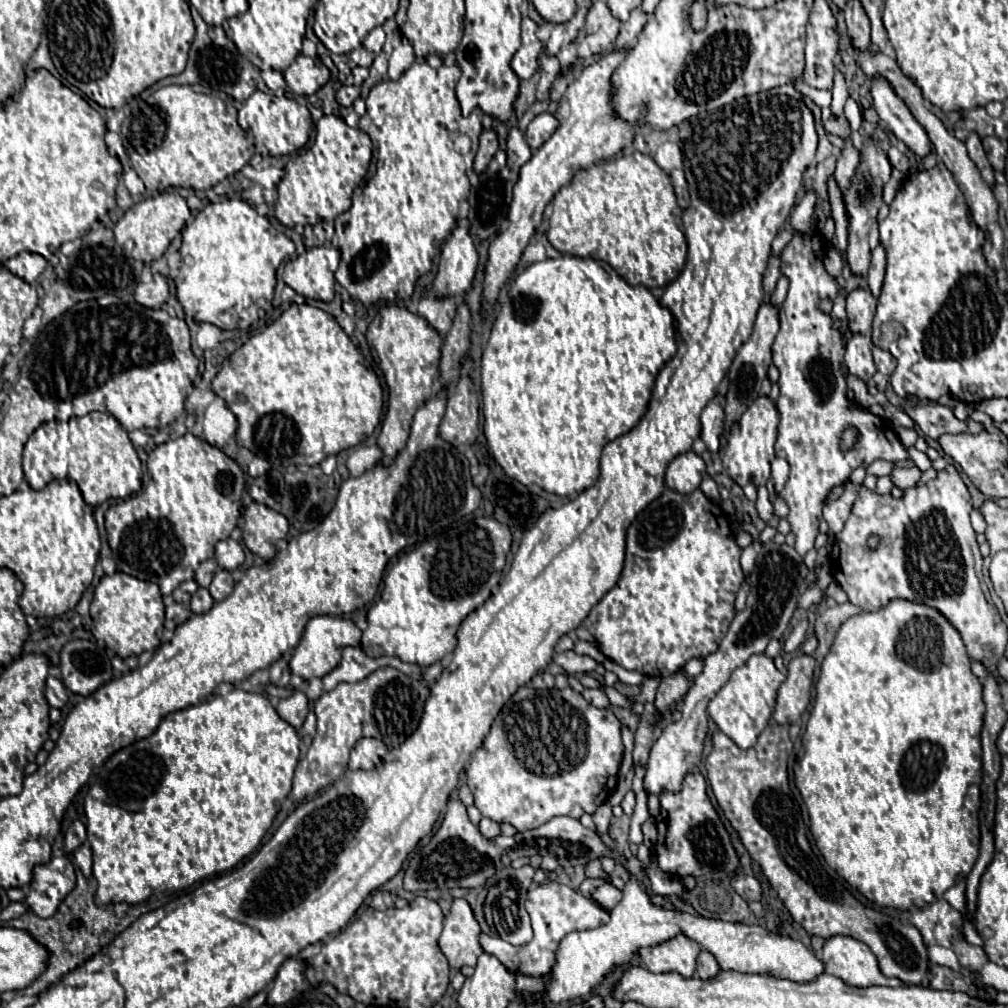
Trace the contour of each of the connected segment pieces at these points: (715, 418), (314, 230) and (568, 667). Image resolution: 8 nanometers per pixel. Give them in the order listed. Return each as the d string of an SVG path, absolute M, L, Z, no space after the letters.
M722 397L712 399L706 409L700 415L700 423L702 423L702 433L700 439L706 443L706 447L716 453L720 449L720 433L724 429L724 405L722 405Z
M306 225L304 227L304 245L306 249L318 247L326 243L326 233L322 229L322 225Z
M564 651L560 655L554 655L554 663L558 663L566 673L570 675L584 675L592 673L596 669L596 661L588 655L578 655L574 651Z

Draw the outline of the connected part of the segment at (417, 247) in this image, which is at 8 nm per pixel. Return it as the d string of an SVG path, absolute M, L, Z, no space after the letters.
M424 59L416 61L408 71L404 71L400 75L400 79L396 81L380 81L378 85L374 85L366 97L366 113L360 117L360 129L366 131L374 143L374 149L372 149L372 175L366 179L364 187L356 187L354 193L352 193L352 207L338 215L336 221L334 221L334 239L332 239L332 245L340 251L340 267L336 271L336 281L350 293L352 299L356 301L362 301L364 305L372 305L376 301L400 301L400 299L406 299L412 295L414 291L414 283L420 275L428 273L430 267L432 267L432 257L436 255L436 251L440 249L442 241L450 235L450 231L454 229L456 225L456 217L458 217L458 205L462 199L468 197L468 191L470 191L470 181L468 181L468 175L466 175L466 163L464 163L464 155L460 155L456 149L454 149L454 141L456 137L460 135L458 131L458 125L460 125L460 119L462 119L462 111L460 111L460 105L458 105L458 99L456 99L456 93L454 93L454 87L458 83L458 77L462 75L462 71L458 69L458 63L456 65L442 65L438 69L432 69Z

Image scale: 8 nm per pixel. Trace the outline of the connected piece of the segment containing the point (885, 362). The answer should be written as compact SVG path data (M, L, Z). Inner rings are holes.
M872 347L872 355L874 355L874 363L876 363L876 367L878 367L880 373L890 375L890 373L894 371L896 361L894 361L894 357L892 357L888 351L878 349L878 347Z

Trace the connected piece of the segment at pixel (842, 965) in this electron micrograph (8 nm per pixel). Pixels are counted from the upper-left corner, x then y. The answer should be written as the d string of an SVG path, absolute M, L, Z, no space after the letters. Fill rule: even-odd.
M832 935L824 943L822 961L826 963L826 973L840 977L844 983L854 987L868 985L904 985L898 979L888 979L880 973L874 953L858 939L846 935Z

